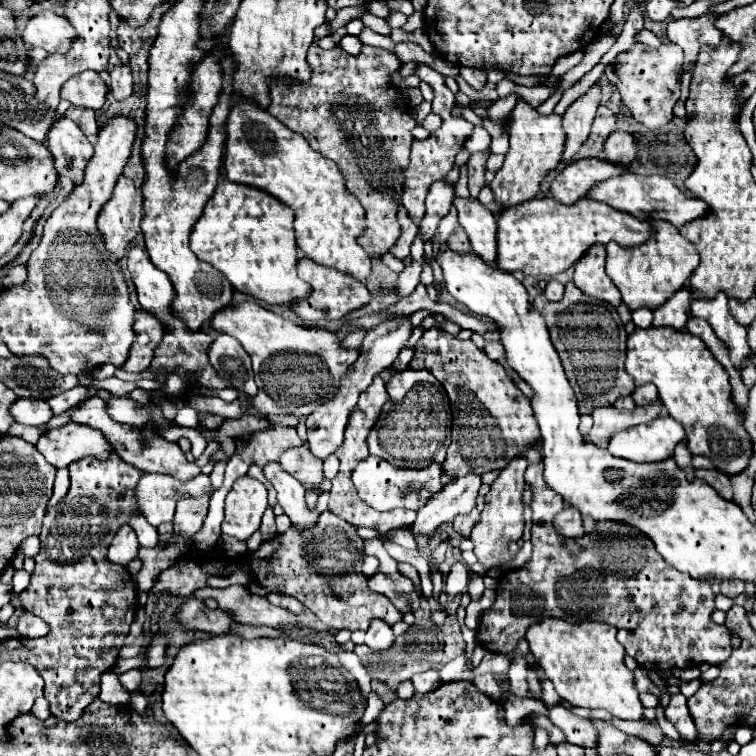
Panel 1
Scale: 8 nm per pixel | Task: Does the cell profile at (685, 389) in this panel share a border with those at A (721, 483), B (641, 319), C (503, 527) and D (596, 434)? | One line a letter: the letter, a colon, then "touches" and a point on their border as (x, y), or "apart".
A: touches (722, 472)
B: touches (643, 328)
C: apart
D: touches (662, 405)

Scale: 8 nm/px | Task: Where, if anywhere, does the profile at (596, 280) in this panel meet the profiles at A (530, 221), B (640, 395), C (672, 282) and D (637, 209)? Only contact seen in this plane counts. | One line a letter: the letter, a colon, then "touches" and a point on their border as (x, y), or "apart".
A: touches (588, 251)
B: apart
C: touches (609, 276)
D: apart

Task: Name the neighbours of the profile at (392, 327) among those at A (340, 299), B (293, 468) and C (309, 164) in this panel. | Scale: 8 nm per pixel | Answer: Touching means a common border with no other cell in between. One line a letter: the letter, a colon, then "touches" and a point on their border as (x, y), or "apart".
A: apart
B: touches (313, 454)
C: apart

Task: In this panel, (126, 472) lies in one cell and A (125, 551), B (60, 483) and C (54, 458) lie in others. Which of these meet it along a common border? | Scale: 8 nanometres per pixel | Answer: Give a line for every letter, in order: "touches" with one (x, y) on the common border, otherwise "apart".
A: touches (109, 546)
B: touches (68, 479)
C: touches (91, 456)

